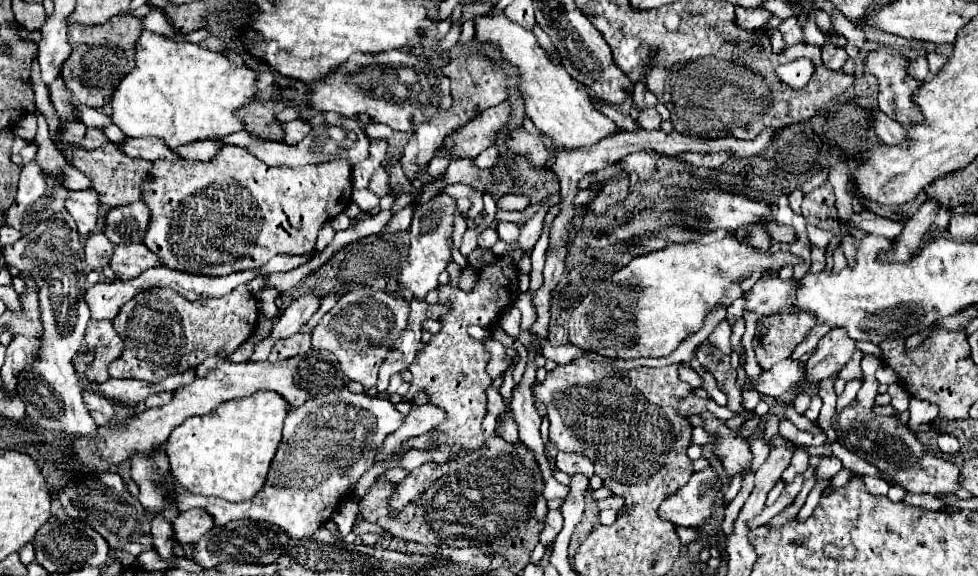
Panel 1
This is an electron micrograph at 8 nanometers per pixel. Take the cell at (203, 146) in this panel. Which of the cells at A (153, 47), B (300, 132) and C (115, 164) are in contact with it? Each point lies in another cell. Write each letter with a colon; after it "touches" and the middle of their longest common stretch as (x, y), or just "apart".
A: touches (200, 139)
B: apart
C: apart

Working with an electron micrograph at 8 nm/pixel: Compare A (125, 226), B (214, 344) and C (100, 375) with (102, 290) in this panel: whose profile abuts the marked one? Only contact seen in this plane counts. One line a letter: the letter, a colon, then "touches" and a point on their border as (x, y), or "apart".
A: apart
B: touches (122, 308)
C: touches (102, 319)

